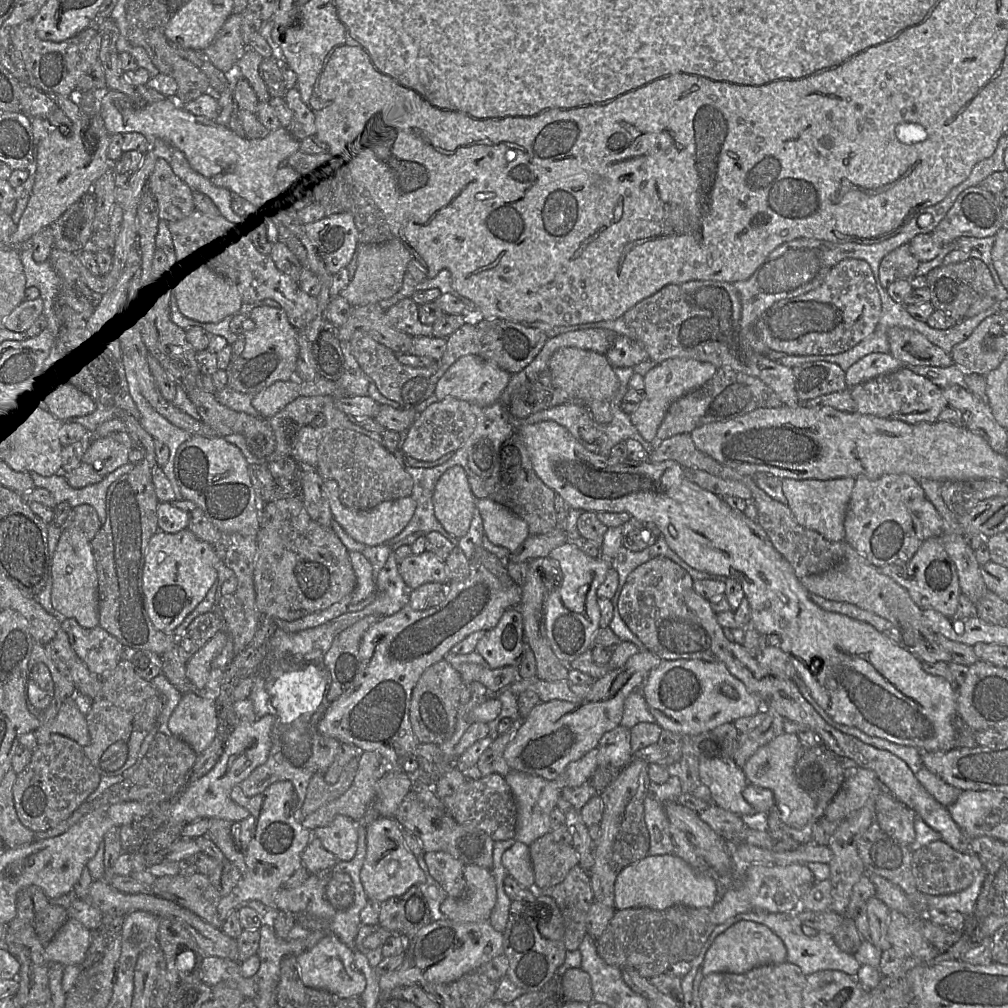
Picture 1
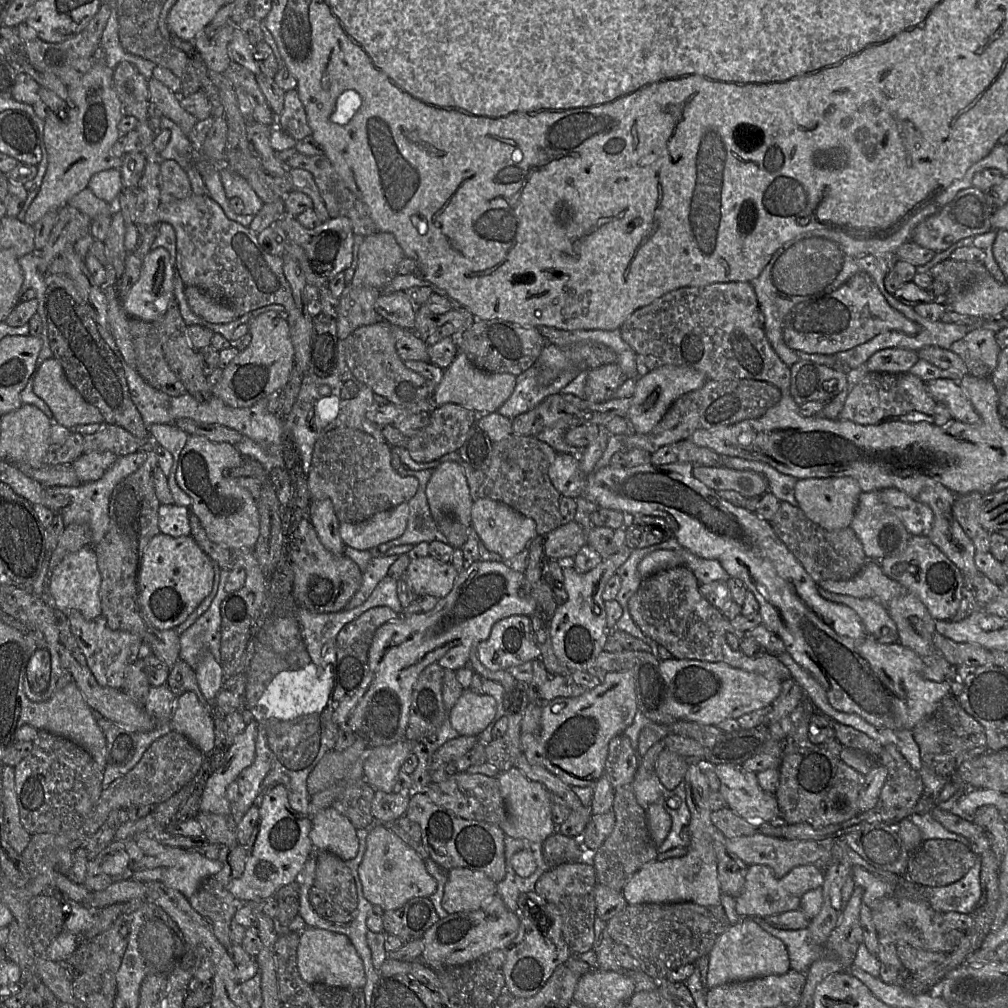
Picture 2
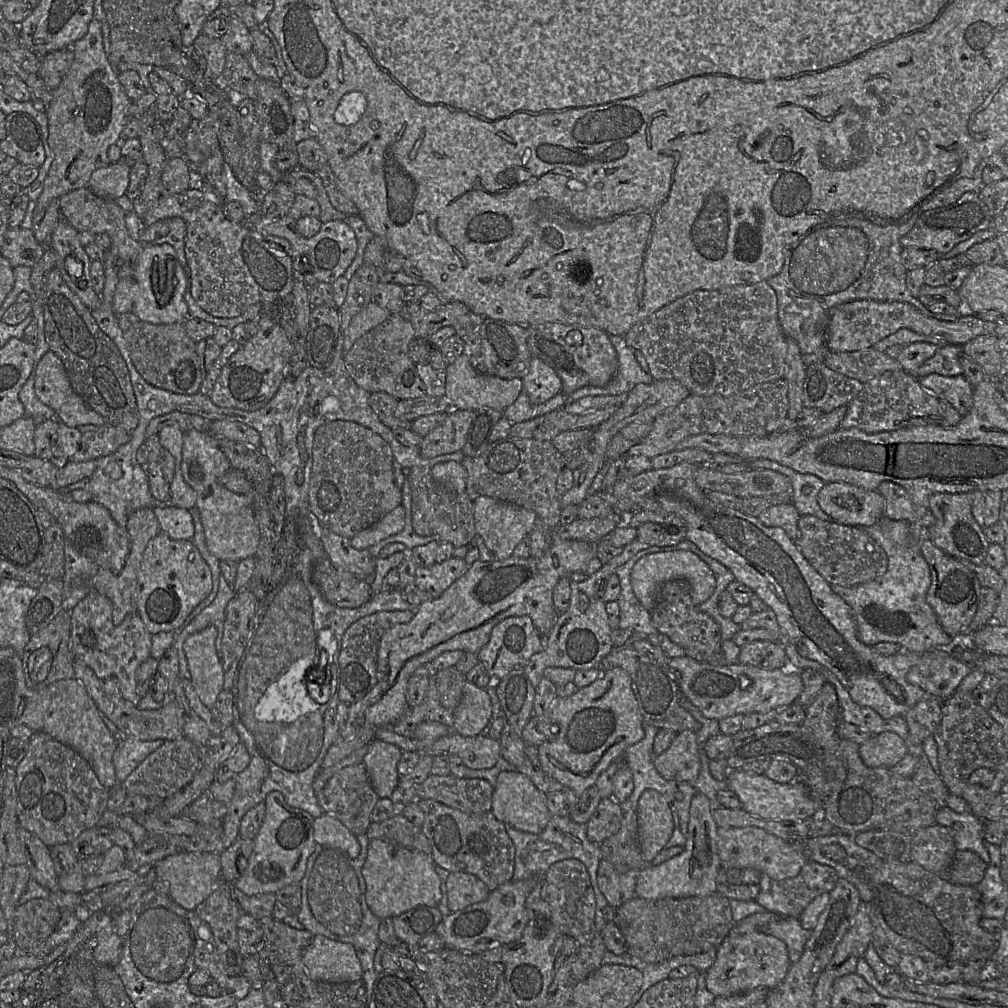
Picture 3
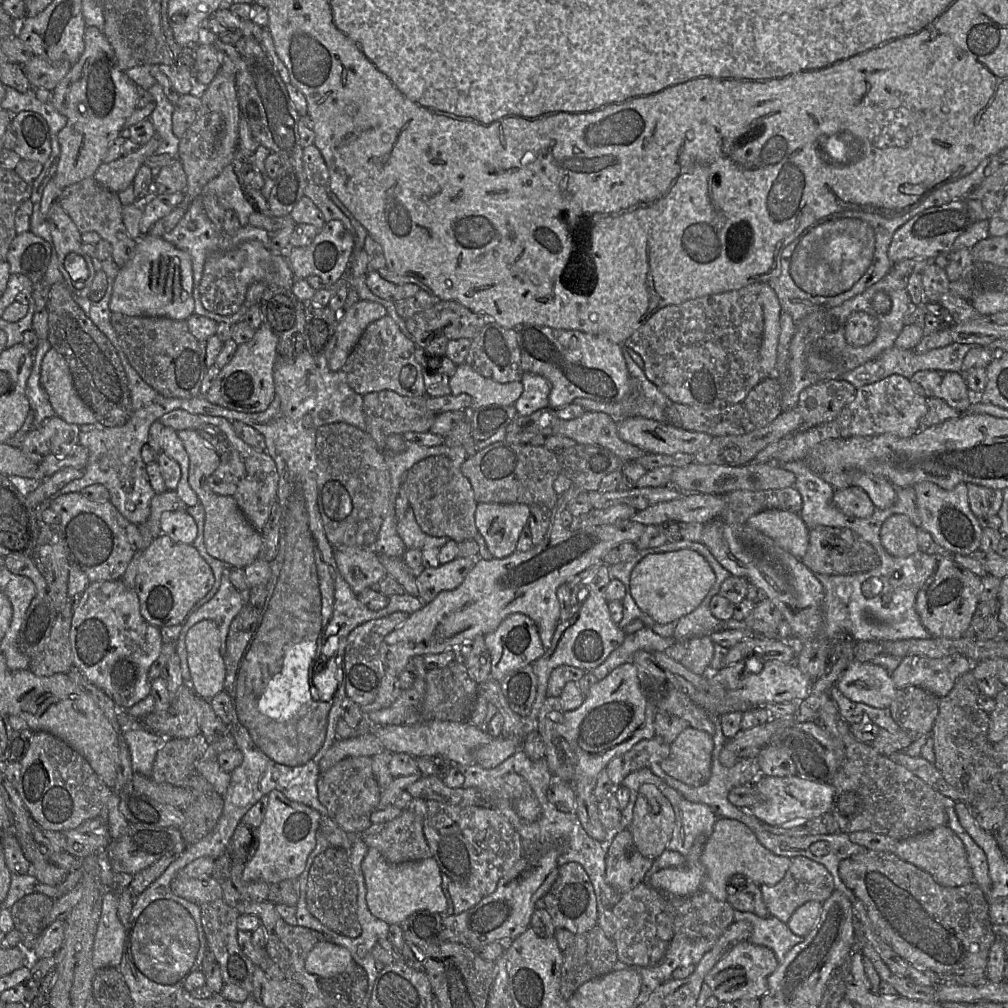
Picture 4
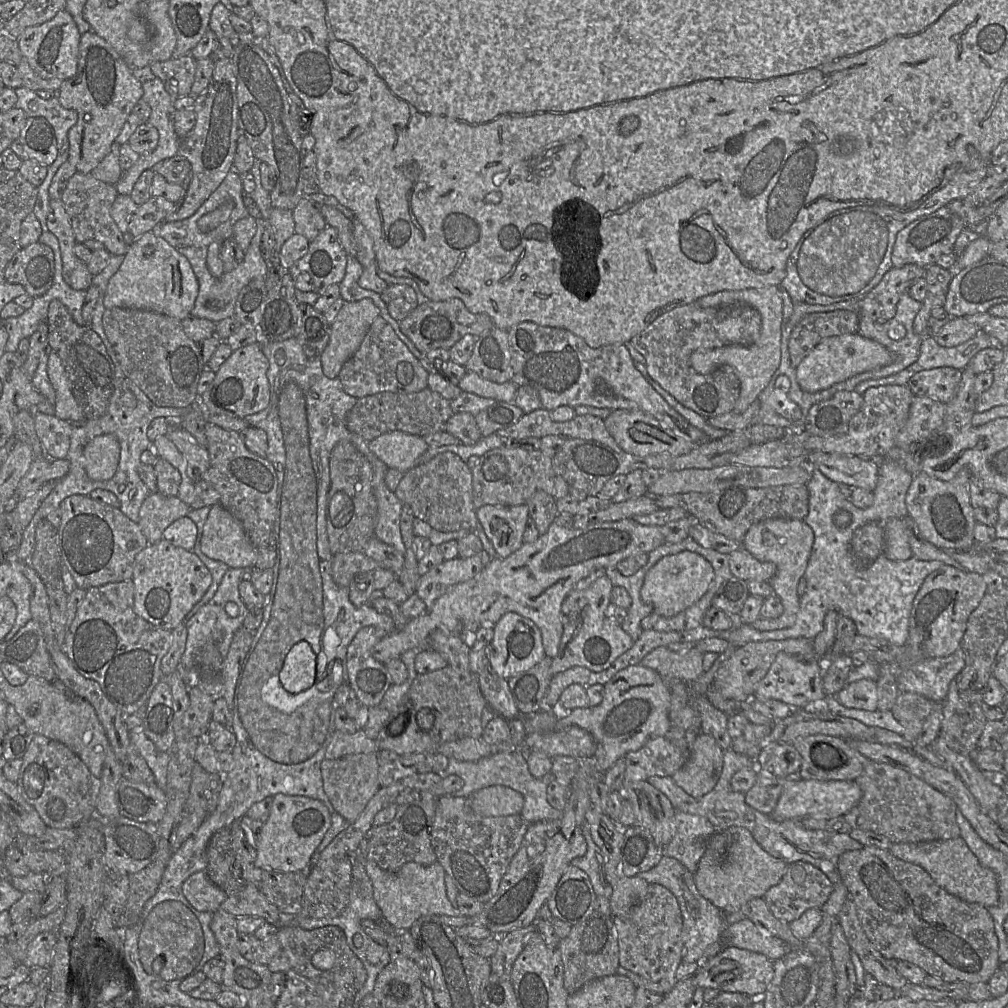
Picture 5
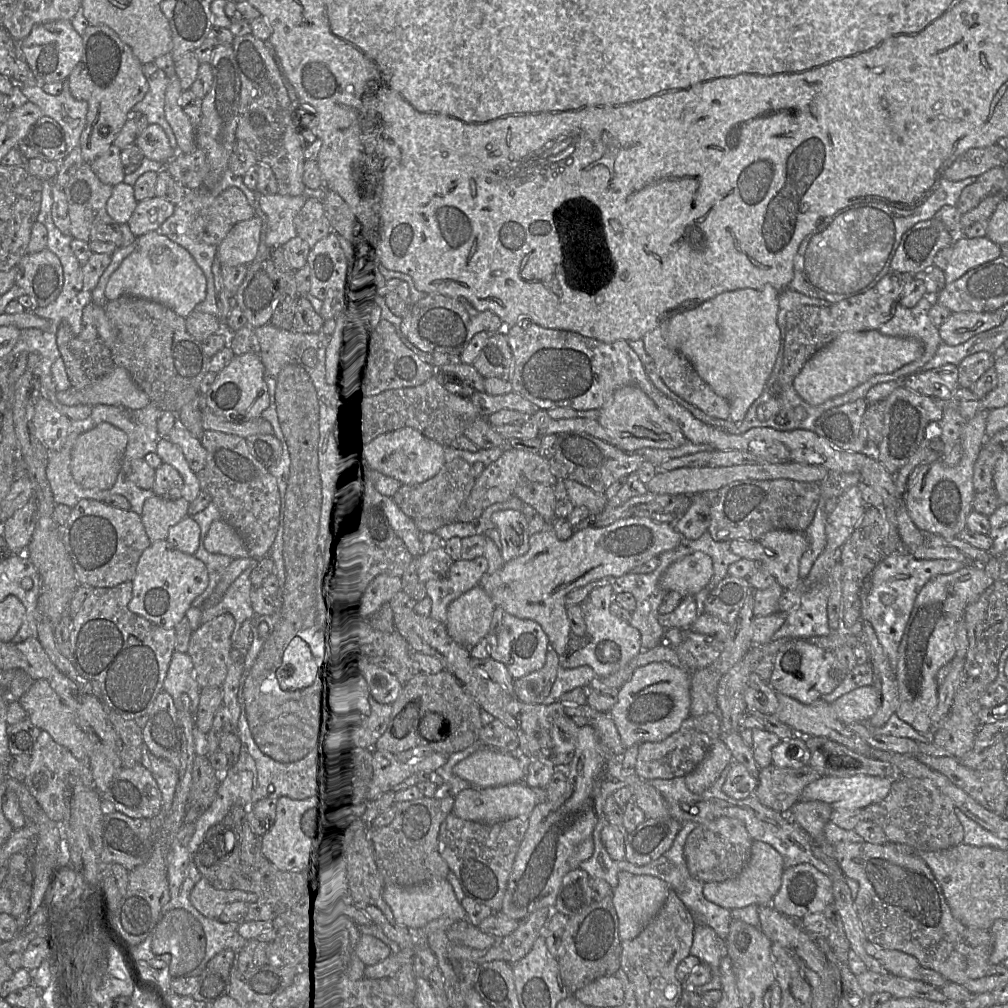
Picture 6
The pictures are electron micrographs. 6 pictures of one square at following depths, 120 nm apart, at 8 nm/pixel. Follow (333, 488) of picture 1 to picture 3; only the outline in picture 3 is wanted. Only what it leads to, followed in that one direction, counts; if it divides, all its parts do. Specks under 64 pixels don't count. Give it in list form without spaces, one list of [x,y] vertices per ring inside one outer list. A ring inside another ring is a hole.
[[[399,505],[373,525],[358,532],[350,539],[350,543],[358,550],[367,550],[383,539],[401,532],[404,524],[405,510]]]

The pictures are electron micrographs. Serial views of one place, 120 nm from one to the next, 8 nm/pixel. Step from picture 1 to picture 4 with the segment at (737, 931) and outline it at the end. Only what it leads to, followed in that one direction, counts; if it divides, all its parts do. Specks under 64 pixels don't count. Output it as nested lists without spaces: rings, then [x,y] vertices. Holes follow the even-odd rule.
[[[743,941],[730,949],[706,974],[704,983],[720,1002],[743,998],[762,998],[768,990],[768,978],[776,970],[779,961],[772,950],[765,946]]]

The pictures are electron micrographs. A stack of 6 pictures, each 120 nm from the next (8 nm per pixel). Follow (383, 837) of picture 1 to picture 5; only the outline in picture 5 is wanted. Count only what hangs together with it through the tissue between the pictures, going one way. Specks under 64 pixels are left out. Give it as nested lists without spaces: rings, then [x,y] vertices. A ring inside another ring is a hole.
[[[366,861],[365,870],[371,881],[373,899],[385,920],[397,931],[409,930],[412,924],[424,915],[459,916],[446,894],[445,871],[438,861],[431,865],[407,862],[398,870],[381,869],[375,862]]]

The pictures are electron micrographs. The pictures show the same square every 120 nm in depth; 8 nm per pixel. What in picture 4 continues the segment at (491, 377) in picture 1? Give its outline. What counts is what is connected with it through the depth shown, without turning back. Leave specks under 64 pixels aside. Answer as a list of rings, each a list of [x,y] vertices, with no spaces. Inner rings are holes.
[[[467,363],[457,366],[449,386],[452,395],[465,393],[472,398],[471,410],[487,405],[513,405],[523,392],[521,381],[499,383],[480,375]]]

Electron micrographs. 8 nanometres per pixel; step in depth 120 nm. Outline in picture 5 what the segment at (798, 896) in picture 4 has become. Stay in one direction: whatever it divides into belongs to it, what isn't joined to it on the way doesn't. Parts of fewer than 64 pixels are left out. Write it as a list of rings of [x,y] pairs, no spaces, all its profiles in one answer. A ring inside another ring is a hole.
[[[796,861],[787,866],[782,879],[764,894],[764,899],[777,919],[790,923],[798,919],[808,909],[820,909],[833,891],[833,886],[829,878],[819,868],[804,861]]]

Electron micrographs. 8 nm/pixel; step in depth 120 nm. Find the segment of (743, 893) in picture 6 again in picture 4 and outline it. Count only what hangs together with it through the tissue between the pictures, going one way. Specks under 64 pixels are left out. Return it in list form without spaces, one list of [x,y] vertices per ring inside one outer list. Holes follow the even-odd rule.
[[[718,818],[706,841],[700,860],[705,869],[701,891],[710,894],[719,901],[727,901],[729,895],[727,882],[732,875],[743,874],[759,887],[761,885],[775,885],[785,876],[792,859],[778,856],[766,849],[746,824],[738,820]]]

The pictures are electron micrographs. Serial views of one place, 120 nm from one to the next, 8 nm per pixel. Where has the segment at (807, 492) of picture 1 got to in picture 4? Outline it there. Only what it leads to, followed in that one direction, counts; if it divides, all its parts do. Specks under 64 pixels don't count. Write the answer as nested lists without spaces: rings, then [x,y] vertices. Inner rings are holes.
[[[856,486],[835,490],[833,502],[845,515],[855,518],[868,518],[876,509],[869,495]]]

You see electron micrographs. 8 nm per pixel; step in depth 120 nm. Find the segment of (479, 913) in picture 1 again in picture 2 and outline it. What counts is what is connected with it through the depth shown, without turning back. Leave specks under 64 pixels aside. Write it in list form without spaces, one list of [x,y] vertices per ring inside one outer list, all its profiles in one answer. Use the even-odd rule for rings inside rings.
[[[468,868],[448,871],[442,907],[449,913],[480,909],[497,893],[497,883],[485,873]]]

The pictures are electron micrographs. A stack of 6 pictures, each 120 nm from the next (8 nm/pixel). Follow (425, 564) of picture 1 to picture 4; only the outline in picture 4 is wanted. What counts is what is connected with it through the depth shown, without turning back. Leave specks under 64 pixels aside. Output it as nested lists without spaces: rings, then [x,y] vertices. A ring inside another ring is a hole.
[[[478,555],[465,558],[456,557],[438,567],[423,569],[416,577],[418,598],[423,604],[427,604],[433,601],[441,591],[459,587],[479,559],[482,558]]]

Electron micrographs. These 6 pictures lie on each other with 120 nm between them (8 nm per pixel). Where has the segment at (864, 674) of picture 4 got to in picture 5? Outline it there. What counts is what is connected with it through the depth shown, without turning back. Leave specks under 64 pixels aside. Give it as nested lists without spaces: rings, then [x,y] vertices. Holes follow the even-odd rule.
[[[862,679],[847,684],[837,694],[838,701],[847,708],[878,710],[878,690],[876,681]]]

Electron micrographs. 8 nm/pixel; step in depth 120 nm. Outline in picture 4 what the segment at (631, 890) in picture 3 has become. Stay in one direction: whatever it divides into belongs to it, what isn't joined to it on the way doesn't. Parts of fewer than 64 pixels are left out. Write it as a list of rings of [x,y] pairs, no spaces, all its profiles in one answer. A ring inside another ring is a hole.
[[[629,828],[620,829],[606,845],[605,881],[608,885],[624,894],[645,881],[653,860],[638,851]]]

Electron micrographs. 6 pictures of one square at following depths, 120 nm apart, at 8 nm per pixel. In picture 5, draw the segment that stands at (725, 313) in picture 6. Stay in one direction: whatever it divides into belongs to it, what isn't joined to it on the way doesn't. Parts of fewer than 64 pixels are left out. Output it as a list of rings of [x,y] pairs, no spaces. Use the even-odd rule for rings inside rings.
[[[765,286],[765,288],[726,290],[701,297],[695,303],[703,308],[746,304],[760,313],[760,336],[753,344],[749,346],[731,344],[714,349],[698,349],[690,355],[690,364],[699,374],[710,374],[723,365],[729,365],[734,369],[740,381],[740,394],[731,412],[742,413],[768,386],[780,364],[783,315],[779,288],[778,286]]]

